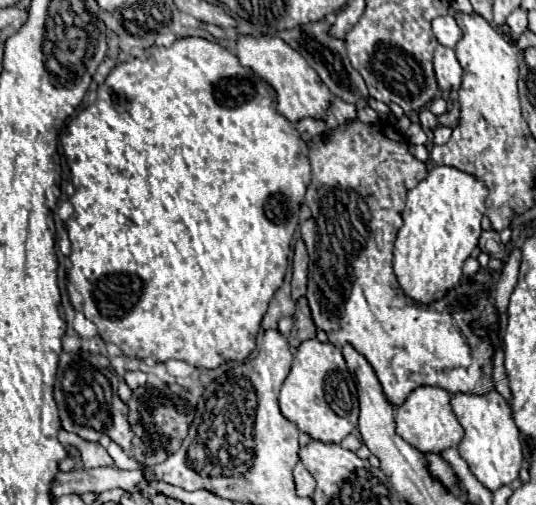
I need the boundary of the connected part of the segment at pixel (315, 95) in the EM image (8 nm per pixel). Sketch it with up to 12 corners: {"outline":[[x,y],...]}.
{"outline":[[237,34],[237,58],[291,122],[327,118],[331,92],[277,36]]}

